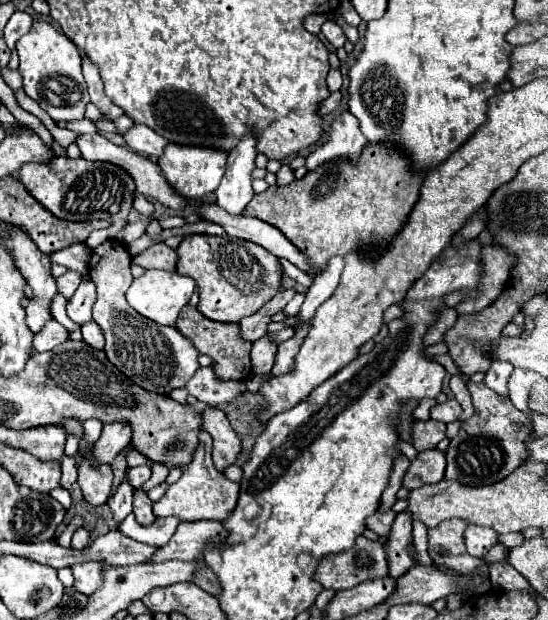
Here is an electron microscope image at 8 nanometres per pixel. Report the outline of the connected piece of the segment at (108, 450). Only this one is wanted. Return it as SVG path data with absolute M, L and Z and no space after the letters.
M111 422L103 426L101 438L95 442L95 464L109 464L127 444L131 442L131 424L129 422Z

